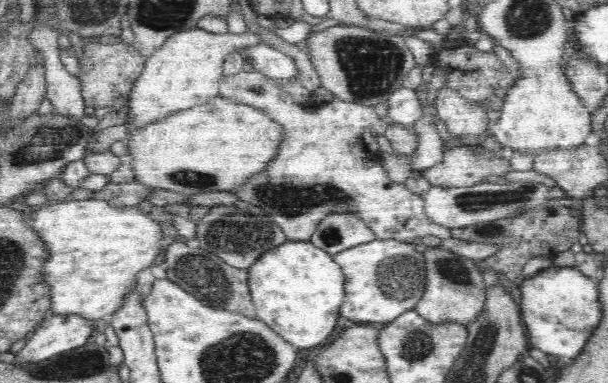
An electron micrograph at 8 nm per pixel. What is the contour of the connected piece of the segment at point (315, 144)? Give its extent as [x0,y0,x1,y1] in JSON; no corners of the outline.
[219,69,449,244]

